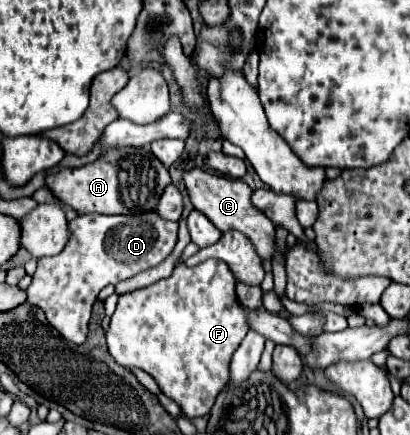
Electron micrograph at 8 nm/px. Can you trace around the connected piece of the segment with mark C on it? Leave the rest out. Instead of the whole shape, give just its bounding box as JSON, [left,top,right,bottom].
[185,169,275,259]

